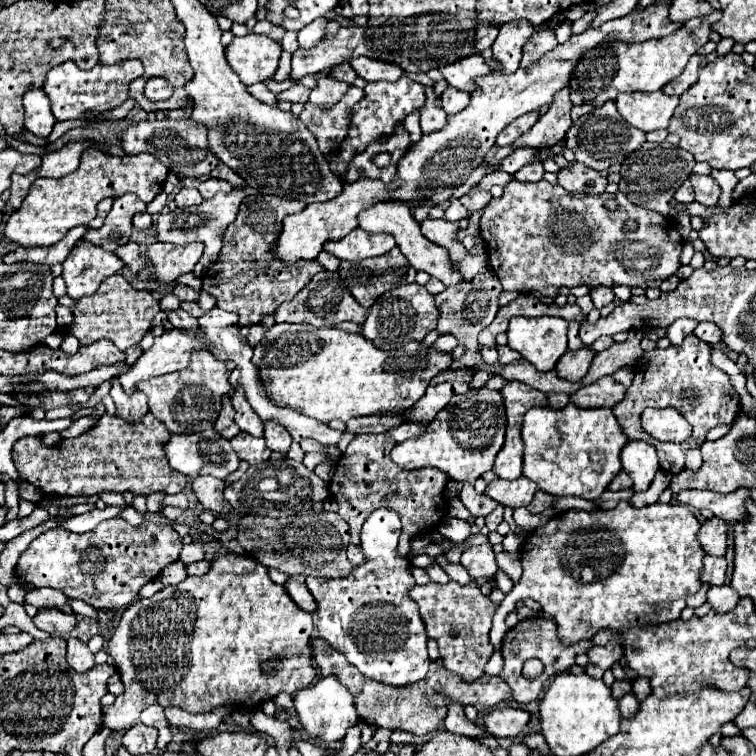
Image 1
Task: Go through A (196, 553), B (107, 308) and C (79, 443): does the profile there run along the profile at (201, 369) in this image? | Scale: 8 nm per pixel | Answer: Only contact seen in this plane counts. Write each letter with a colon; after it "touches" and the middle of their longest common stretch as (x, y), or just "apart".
A: apart
B: apart
C: touches (160, 420)

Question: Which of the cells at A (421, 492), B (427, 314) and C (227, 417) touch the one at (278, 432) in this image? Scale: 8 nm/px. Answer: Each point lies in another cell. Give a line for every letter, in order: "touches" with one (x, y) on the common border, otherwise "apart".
A: apart
B: apart
C: apart

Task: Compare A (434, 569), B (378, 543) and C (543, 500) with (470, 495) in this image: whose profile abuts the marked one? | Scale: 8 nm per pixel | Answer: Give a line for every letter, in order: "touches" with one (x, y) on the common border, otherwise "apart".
A: apart
B: apart
C: apart

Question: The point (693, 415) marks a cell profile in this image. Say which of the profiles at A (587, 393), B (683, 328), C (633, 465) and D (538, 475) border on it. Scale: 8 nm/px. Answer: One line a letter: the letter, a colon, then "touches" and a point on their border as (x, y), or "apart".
A: touches (620, 400)
B: touches (683, 340)
C: touches (651, 446)
D: touches (619, 424)

